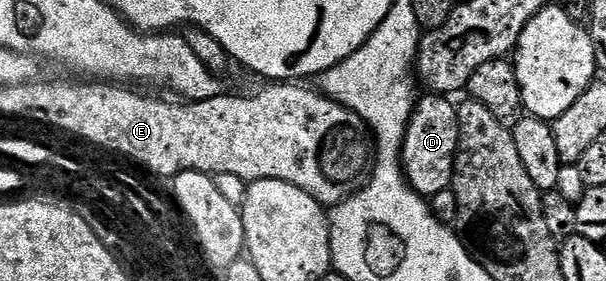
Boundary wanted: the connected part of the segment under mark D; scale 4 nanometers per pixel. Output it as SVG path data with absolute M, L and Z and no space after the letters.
M425 94L416 101L405 141L401 147L401 166L409 187L423 198L431 198L440 191L447 191L453 183L453 167L457 157L458 105L441 94Z

